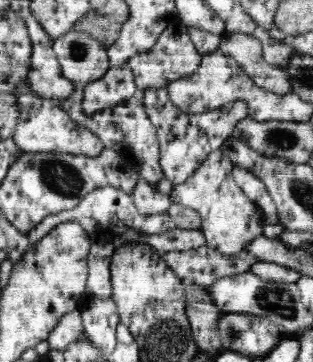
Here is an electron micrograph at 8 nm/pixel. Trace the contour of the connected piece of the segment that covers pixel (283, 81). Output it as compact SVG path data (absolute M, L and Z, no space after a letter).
M225 31L220 35L218 50L237 61L261 89L277 95L293 93L286 71L283 67L277 67L265 60L262 43L256 37L247 33Z

